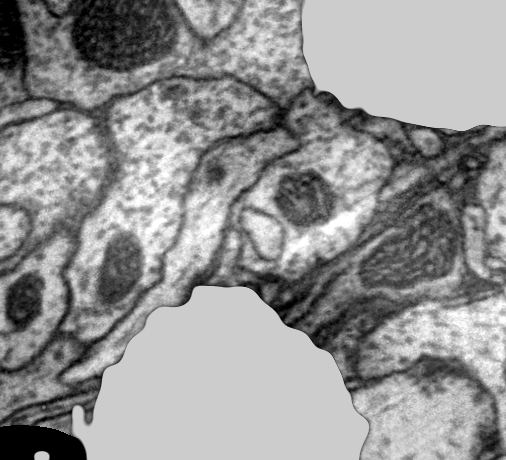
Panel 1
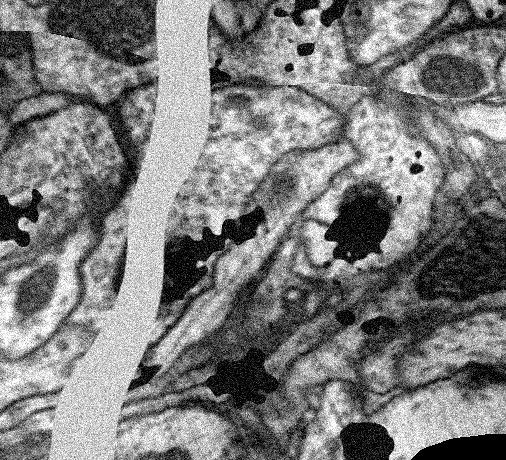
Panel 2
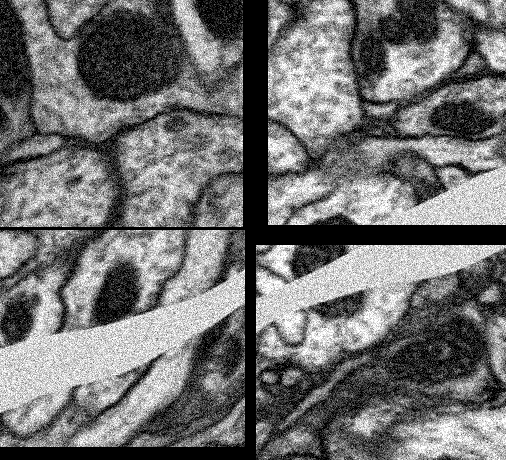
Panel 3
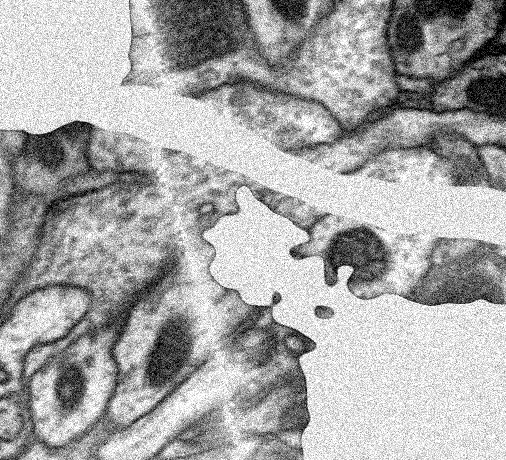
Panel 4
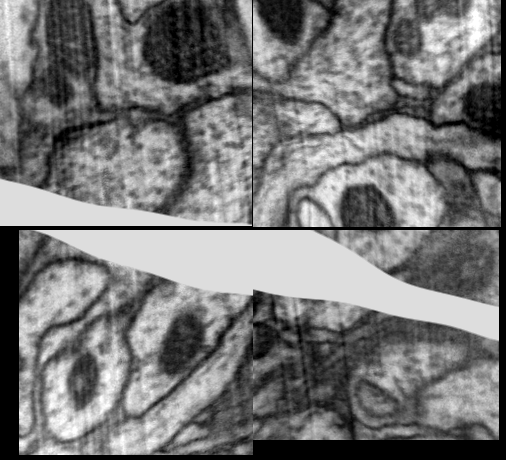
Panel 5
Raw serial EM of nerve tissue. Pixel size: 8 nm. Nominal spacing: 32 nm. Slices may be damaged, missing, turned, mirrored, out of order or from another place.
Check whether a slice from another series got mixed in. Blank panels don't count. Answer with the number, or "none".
none

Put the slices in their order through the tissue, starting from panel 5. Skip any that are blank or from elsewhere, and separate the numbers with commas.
5, 4, 3, 1, 2

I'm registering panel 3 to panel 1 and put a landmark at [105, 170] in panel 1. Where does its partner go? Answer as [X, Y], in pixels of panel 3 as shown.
[108, 206]

